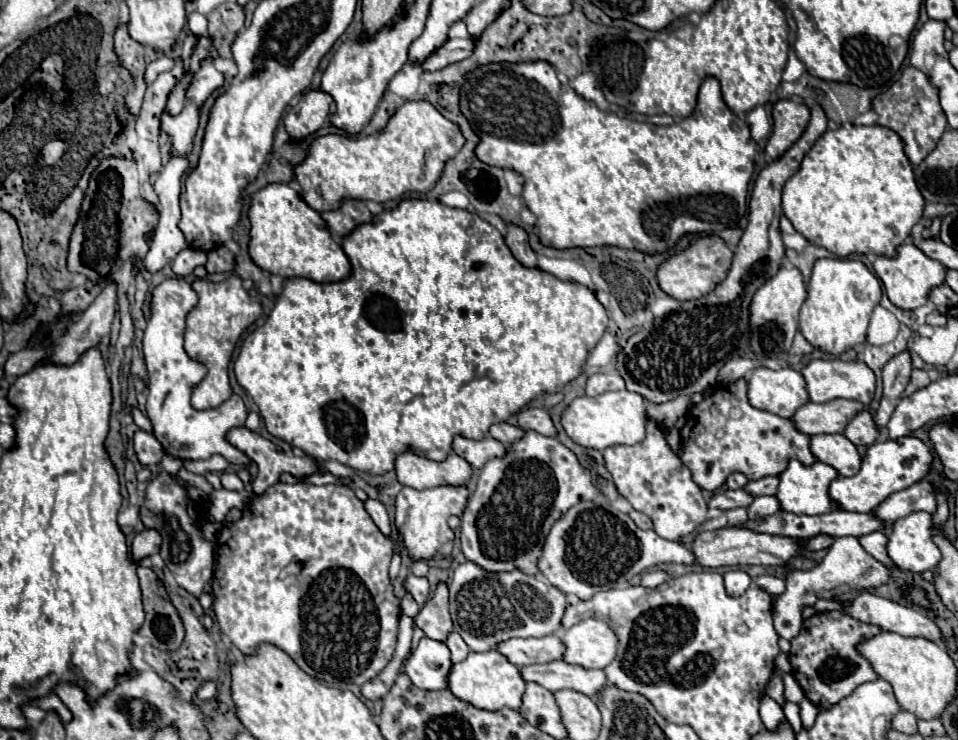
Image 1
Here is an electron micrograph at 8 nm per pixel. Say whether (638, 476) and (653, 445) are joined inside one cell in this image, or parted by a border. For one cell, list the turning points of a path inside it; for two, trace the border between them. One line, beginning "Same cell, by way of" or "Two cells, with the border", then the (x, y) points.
Same cell, by way of (634, 478), (634, 463)

